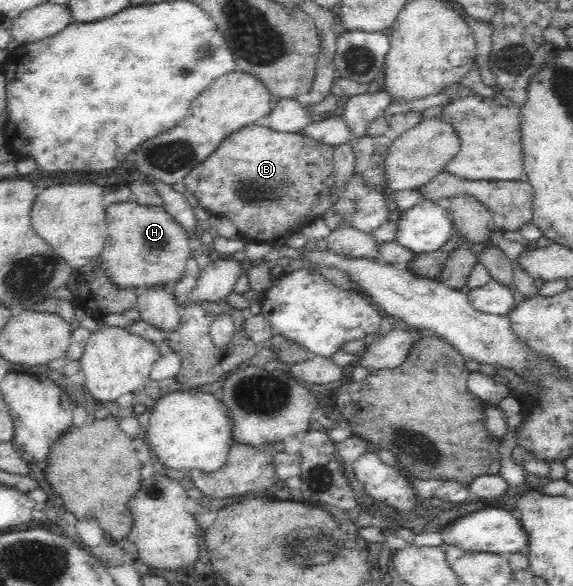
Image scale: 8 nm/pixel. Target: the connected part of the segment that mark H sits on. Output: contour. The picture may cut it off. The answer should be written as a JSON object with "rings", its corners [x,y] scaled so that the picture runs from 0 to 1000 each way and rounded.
{"rings":[[[232,336],[202,343],[182,363],[188,408],[173,437],[185,469],[206,488],[307,481],[333,439],[325,389],[279,350],[246,350]]]}

